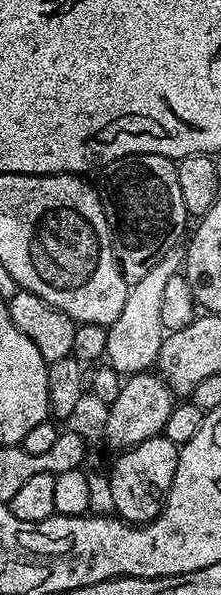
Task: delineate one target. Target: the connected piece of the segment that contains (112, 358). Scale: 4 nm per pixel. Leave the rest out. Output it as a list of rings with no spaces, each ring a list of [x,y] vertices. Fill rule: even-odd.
[[[176,248],[168,252],[165,260],[157,264],[146,276],[141,276],[127,291],[125,308],[121,308],[121,316],[107,331],[106,361],[118,370],[120,375],[130,376],[150,371],[159,361],[161,344],[165,331],[161,324],[161,299],[165,287],[169,285],[169,276],[180,273],[185,266],[185,254],[182,249]]]

